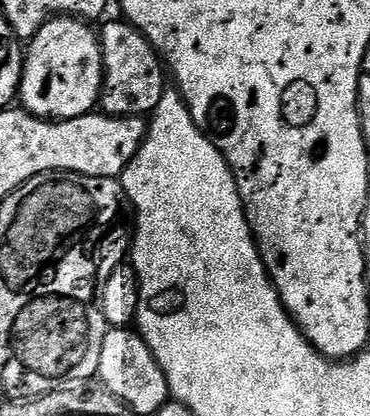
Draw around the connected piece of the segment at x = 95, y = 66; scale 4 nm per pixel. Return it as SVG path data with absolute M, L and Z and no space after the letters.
M53 17L44 23L26 47L24 75L20 79L18 92L19 102L24 102L21 103L23 110L37 115L39 119L77 119L97 110L103 89L104 54L100 48L97 28L79 17Z

